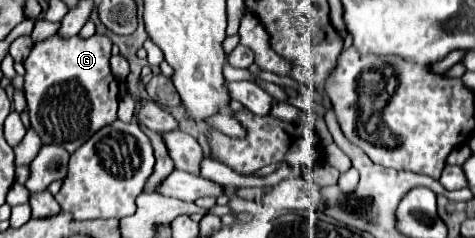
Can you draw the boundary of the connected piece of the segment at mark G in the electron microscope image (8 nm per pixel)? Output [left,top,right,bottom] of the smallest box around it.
[25,34,119,152]

